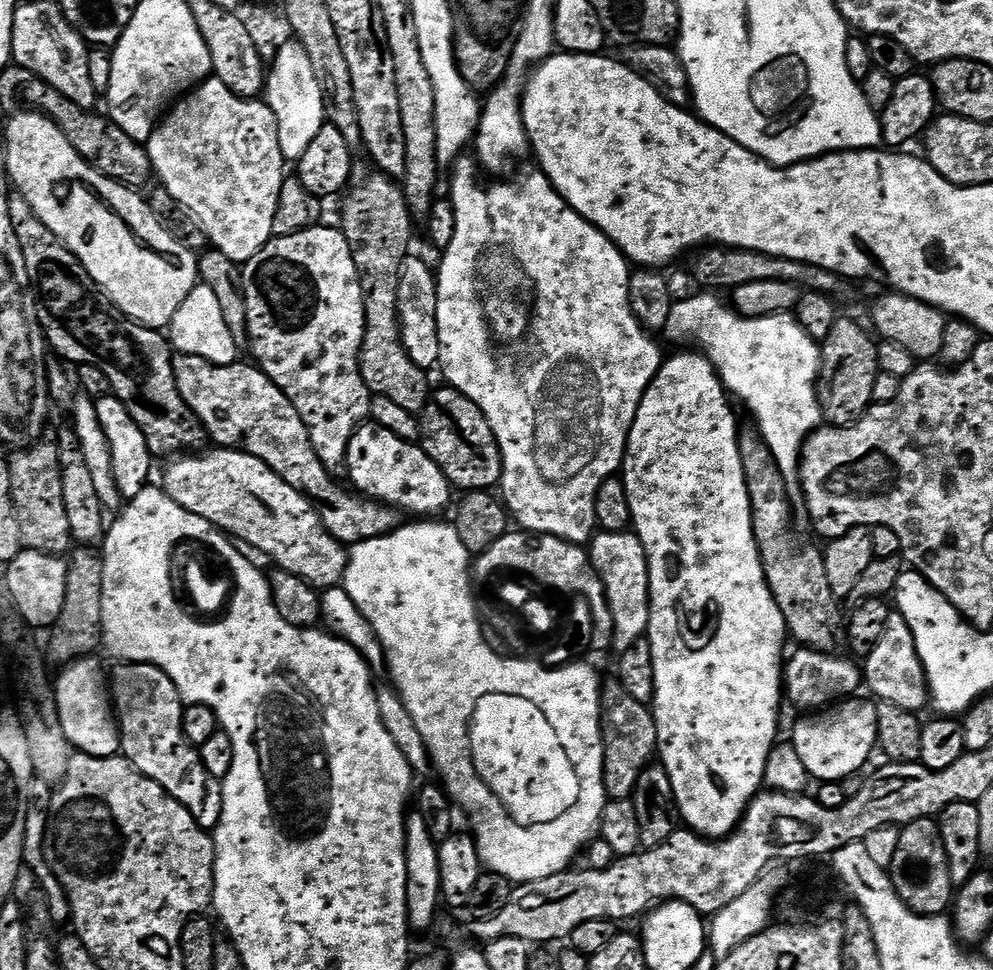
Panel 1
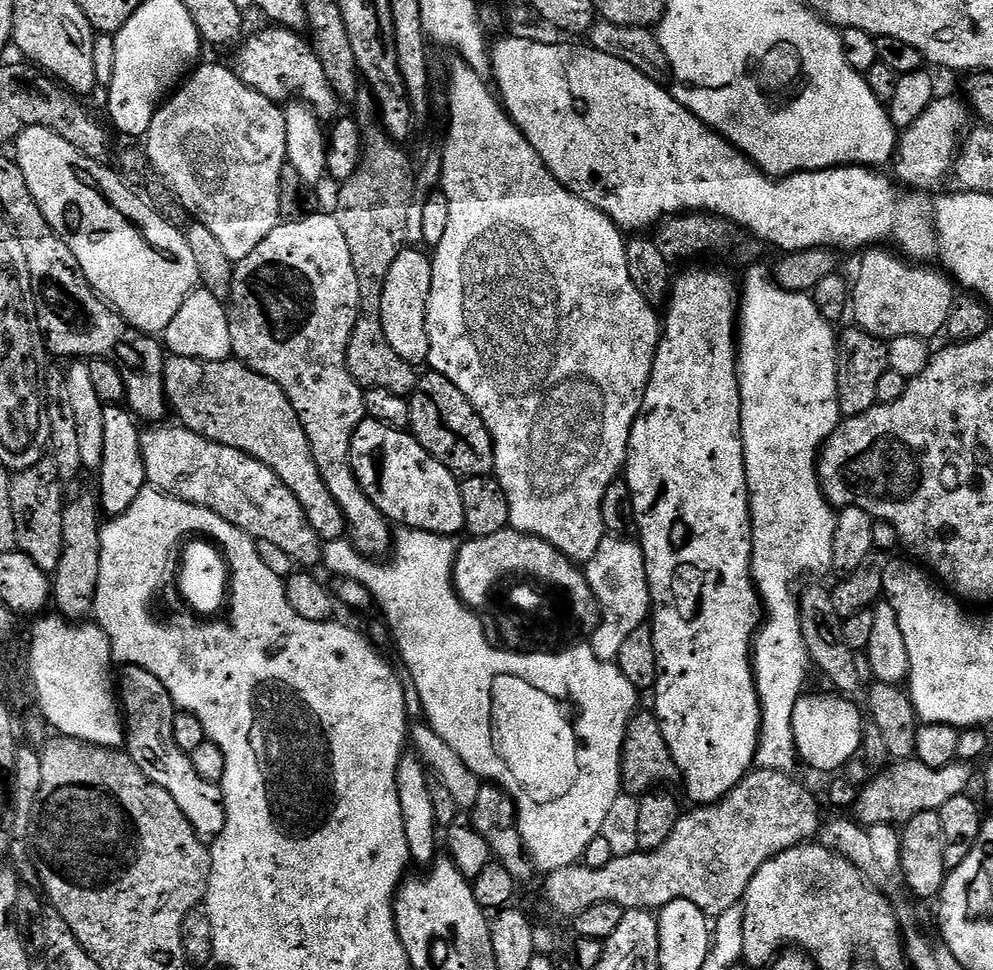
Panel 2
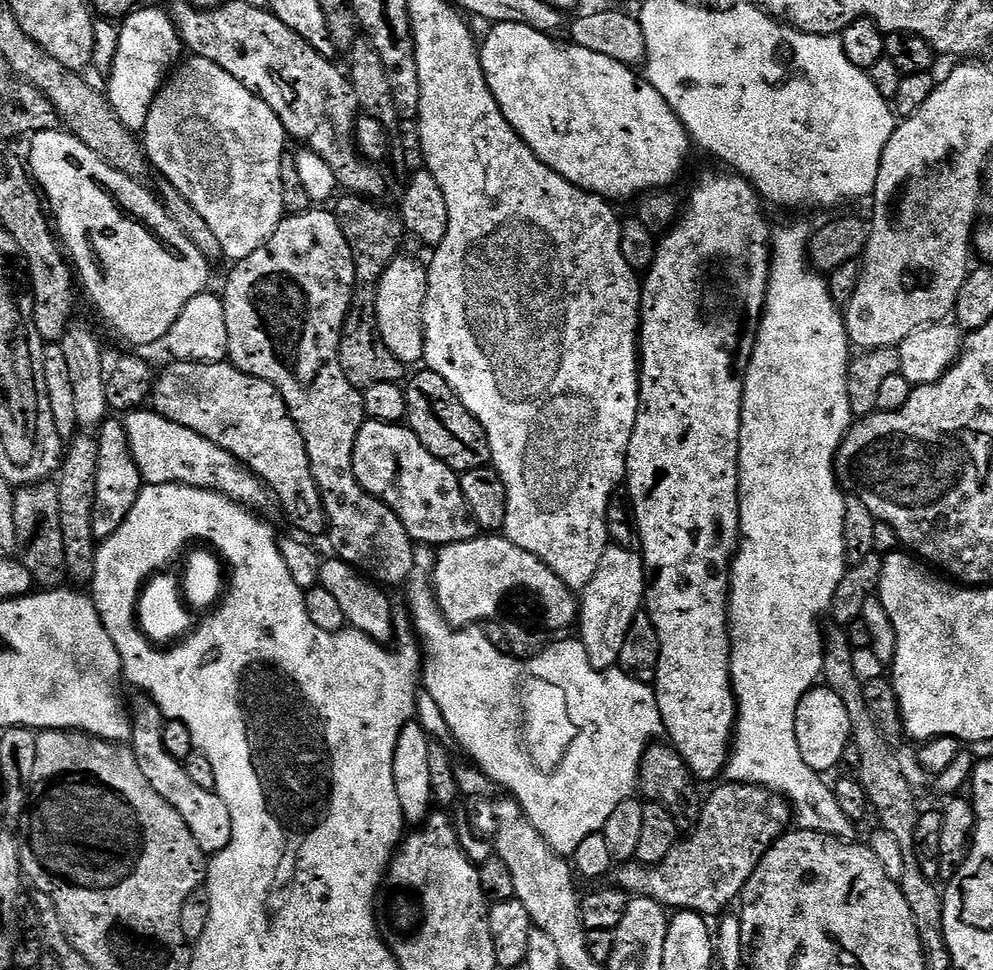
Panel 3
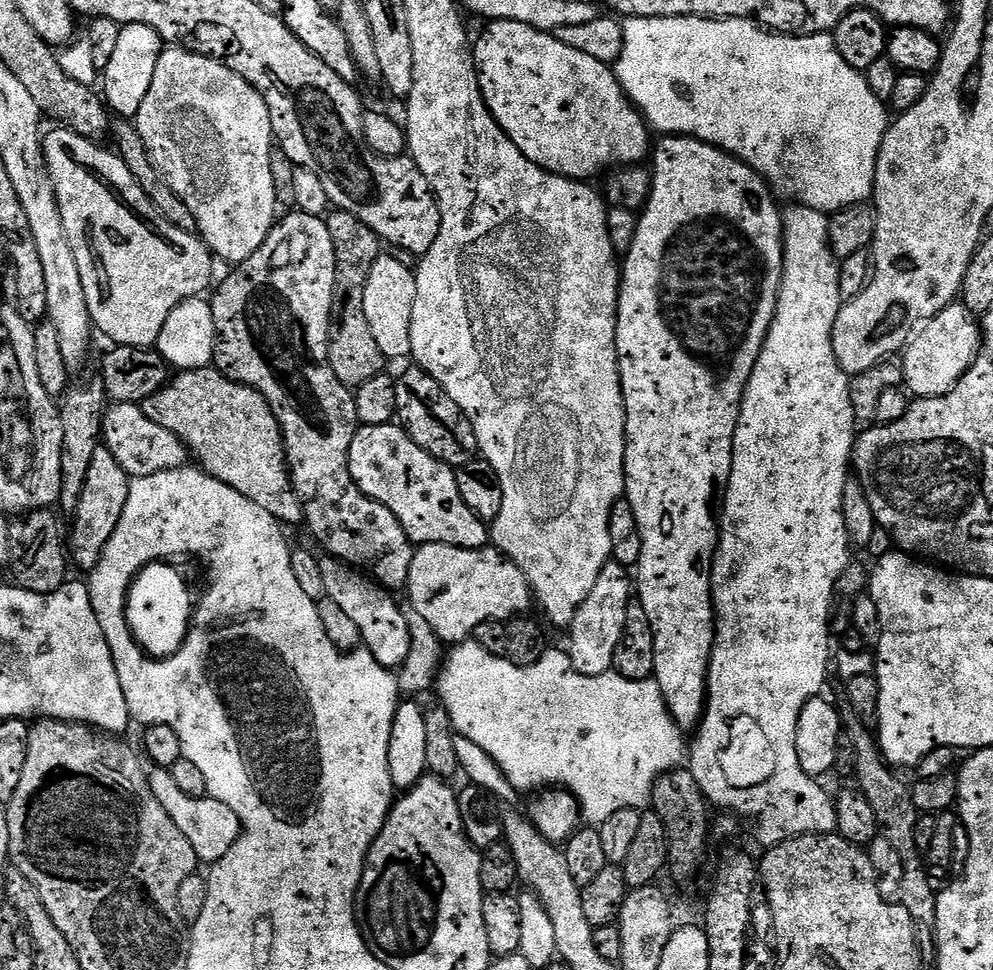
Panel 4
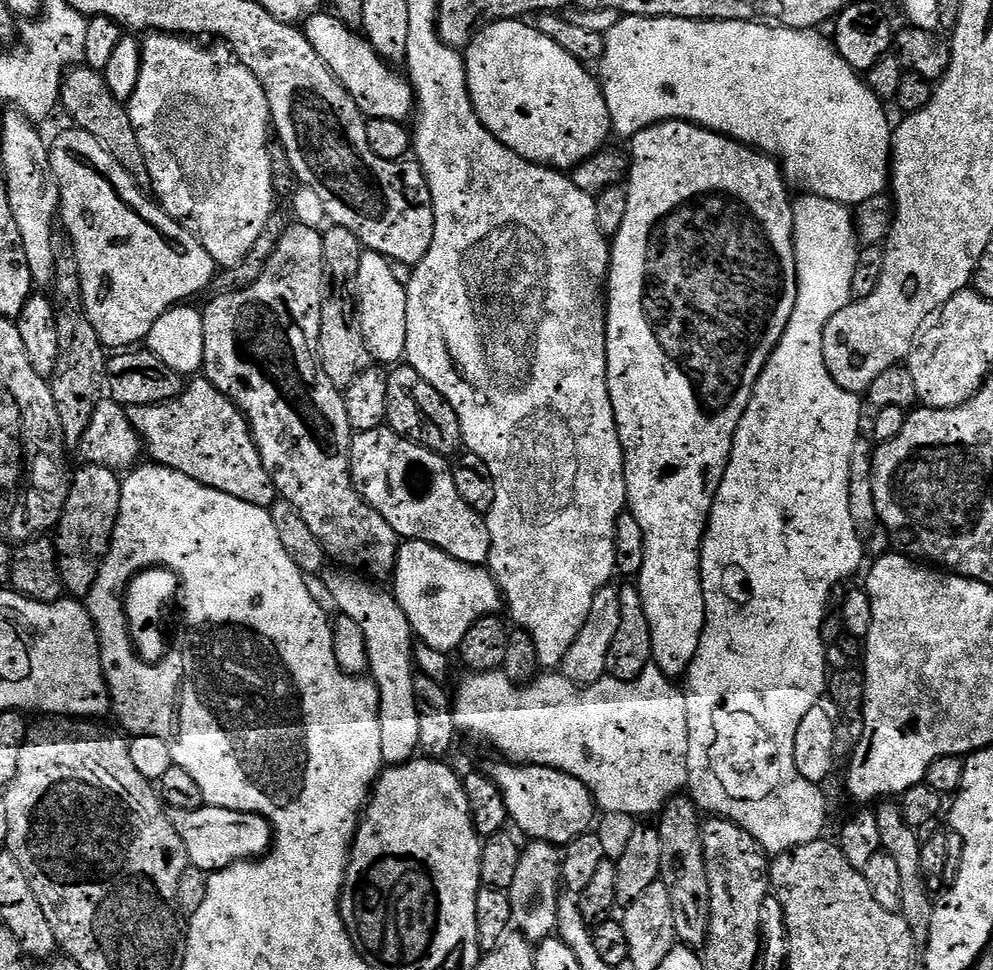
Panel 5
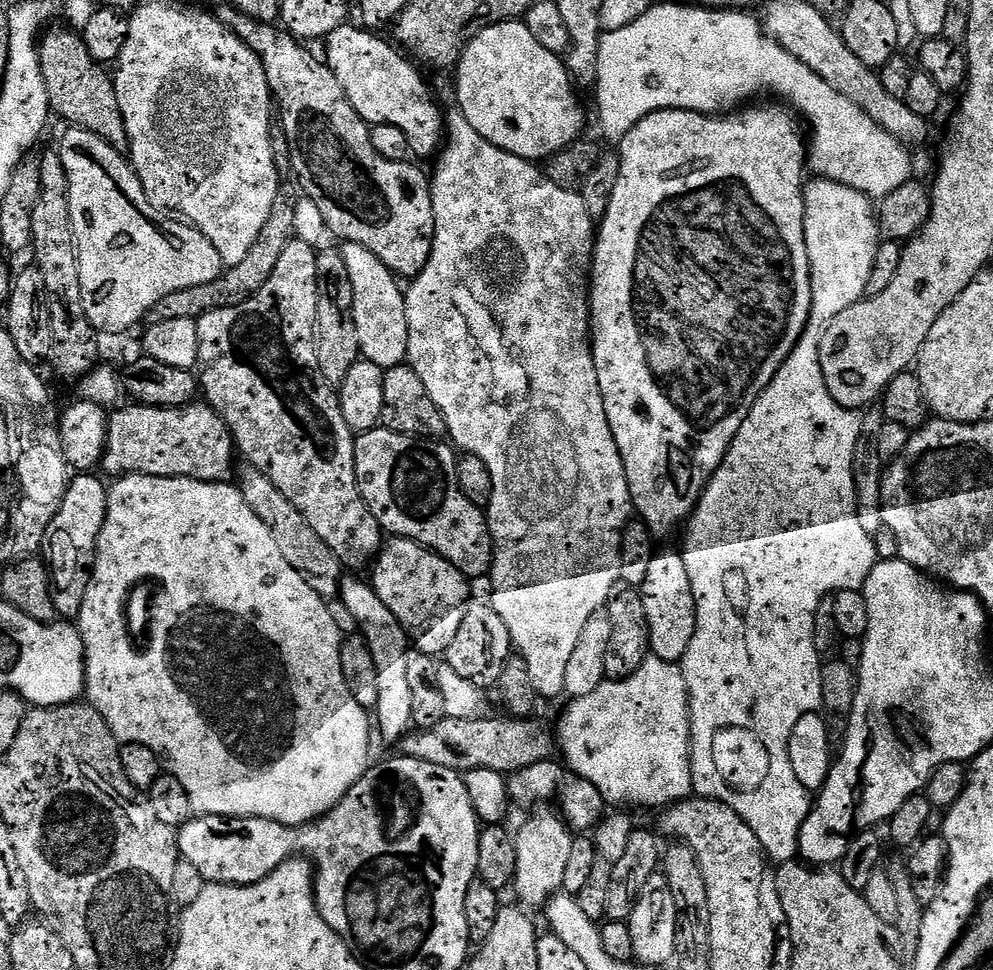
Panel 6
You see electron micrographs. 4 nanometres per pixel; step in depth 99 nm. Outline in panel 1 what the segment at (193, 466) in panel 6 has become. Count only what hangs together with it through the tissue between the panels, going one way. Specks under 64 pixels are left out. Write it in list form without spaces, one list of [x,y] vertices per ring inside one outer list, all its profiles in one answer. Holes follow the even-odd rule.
[[[173,355],[172,369],[178,394],[182,394],[186,406],[194,410],[207,439],[211,443],[213,440],[213,445],[248,452],[266,462],[270,470],[277,472],[290,486],[300,489],[315,504],[324,529],[345,546],[384,536],[401,527],[401,509],[357,494],[351,487],[343,488],[332,477],[335,475],[318,458],[290,398],[282,394],[280,387],[259,366],[248,364],[211,364],[206,358]]]

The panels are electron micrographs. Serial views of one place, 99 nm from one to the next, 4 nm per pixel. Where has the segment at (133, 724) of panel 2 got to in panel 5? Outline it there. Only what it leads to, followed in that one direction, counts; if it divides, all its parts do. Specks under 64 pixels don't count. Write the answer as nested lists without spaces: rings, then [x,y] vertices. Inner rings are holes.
[[[201,806],[194,810],[174,808],[170,815],[174,830],[178,830],[178,838],[182,838],[182,846],[186,846],[189,865],[205,874],[220,872],[237,860],[267,856],[274,843],[274,829],[268,819],[253,812]]]

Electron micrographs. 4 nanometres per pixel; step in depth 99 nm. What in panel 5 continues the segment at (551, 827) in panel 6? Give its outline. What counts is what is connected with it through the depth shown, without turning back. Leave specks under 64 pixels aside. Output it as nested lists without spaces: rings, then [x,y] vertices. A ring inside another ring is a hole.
[[[532,840],[523,845],[514,883],[508,887],[510,910],[515,931],[529,942],[549,939],[556,932],[558,902],[561,898],[561,849],[546,841]]]

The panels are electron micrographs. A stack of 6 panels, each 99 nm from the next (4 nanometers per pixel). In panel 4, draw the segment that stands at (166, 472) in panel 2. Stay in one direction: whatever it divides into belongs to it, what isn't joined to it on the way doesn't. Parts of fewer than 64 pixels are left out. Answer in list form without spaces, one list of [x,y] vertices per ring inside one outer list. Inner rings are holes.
[[[113,403],[104,413],[103,443],[118,458],[118,464],[129,478],[149,476],[165,472],[171,468],[182,468],[189,463],[190,453],[187,446],[180,441],[166,426],[150,422],[143,407],[139,404]]]

